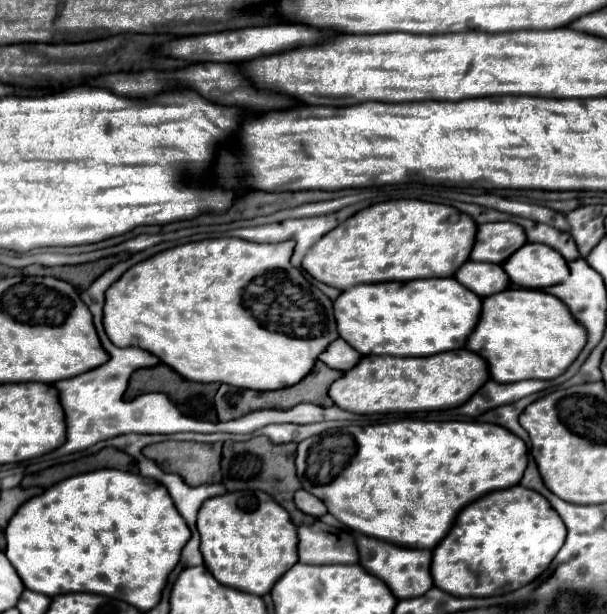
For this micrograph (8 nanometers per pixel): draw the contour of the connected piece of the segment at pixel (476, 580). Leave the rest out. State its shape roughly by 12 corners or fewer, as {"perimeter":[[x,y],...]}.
{"perimeter":[[522,485],[466,505],[436,545],[456,597],[520,589],[550,565],[562,519]]}

